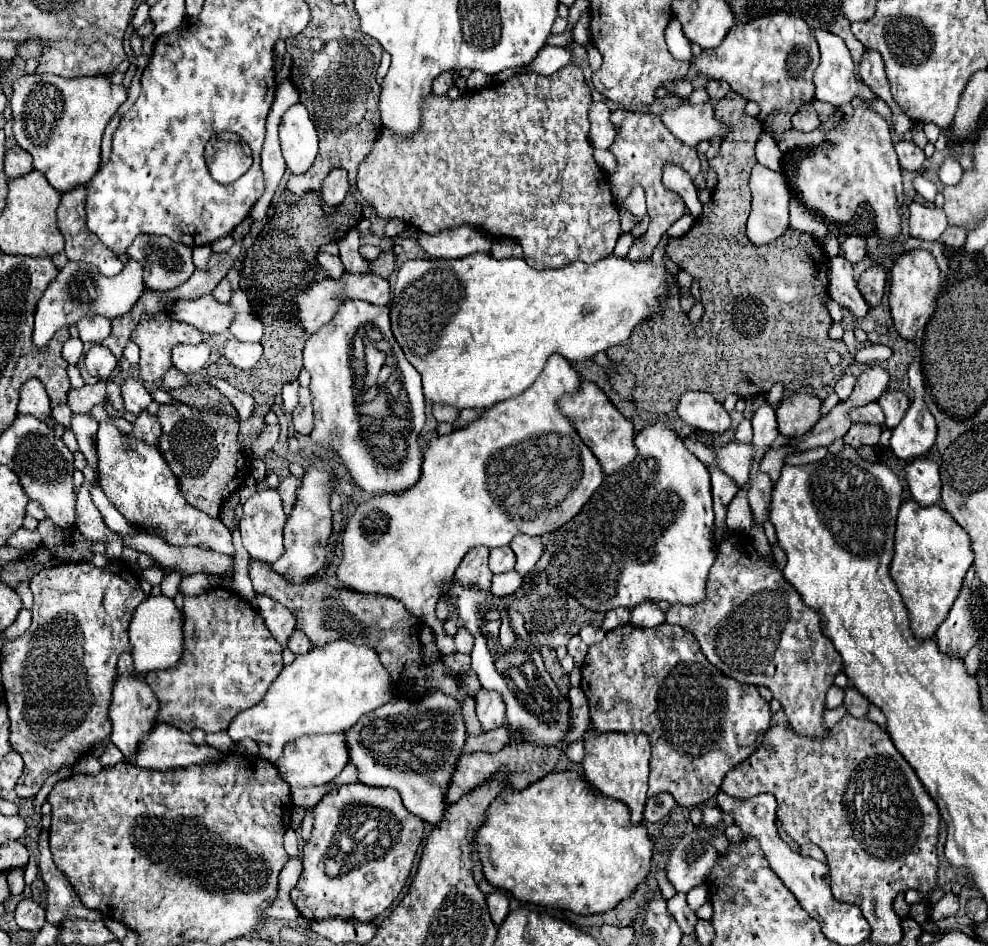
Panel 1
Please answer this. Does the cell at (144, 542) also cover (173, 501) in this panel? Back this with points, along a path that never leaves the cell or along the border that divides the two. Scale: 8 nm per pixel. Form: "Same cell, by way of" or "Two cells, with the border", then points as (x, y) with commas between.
Two cells, with the border (140, 529), (150, 532), (153, 536), (158, 536), (167, 544), (172, 544), (176, 547), (204, 547), (204, 549), (211, 549), (213, 552), (232, 557)

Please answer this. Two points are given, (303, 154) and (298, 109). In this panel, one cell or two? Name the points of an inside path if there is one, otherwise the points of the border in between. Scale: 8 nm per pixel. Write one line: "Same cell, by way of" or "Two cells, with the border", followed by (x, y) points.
Same cell, by way of (303, 132)

